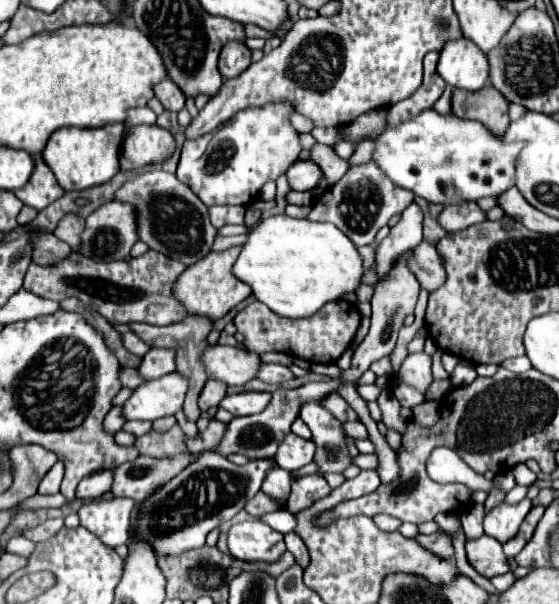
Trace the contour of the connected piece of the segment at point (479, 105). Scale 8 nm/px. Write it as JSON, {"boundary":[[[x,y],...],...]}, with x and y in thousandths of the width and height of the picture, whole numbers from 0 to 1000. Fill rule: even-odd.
{"boundary":[[[875,137],[857,151],[810,147],[810,187],[821,197],[860,200],[886,224],[900,224],[911,210],[911,167],[886,151]]]}

